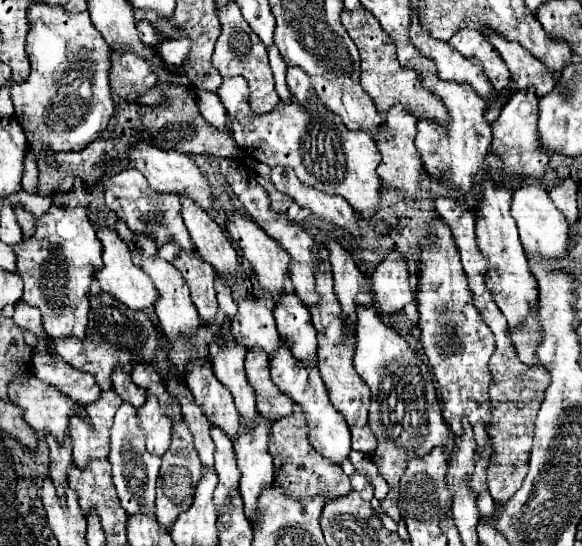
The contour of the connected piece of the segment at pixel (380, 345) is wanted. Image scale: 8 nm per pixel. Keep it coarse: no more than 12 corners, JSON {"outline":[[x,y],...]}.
{"outline":[[359,308],[353,364],[371,388],[371,462],[399,522],[407,460],[447,448],[429,366]]}

